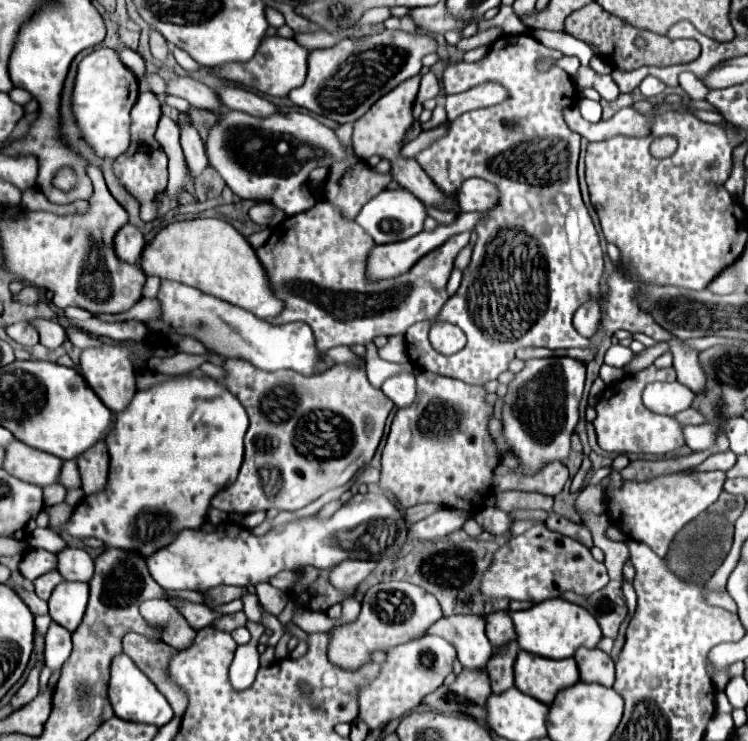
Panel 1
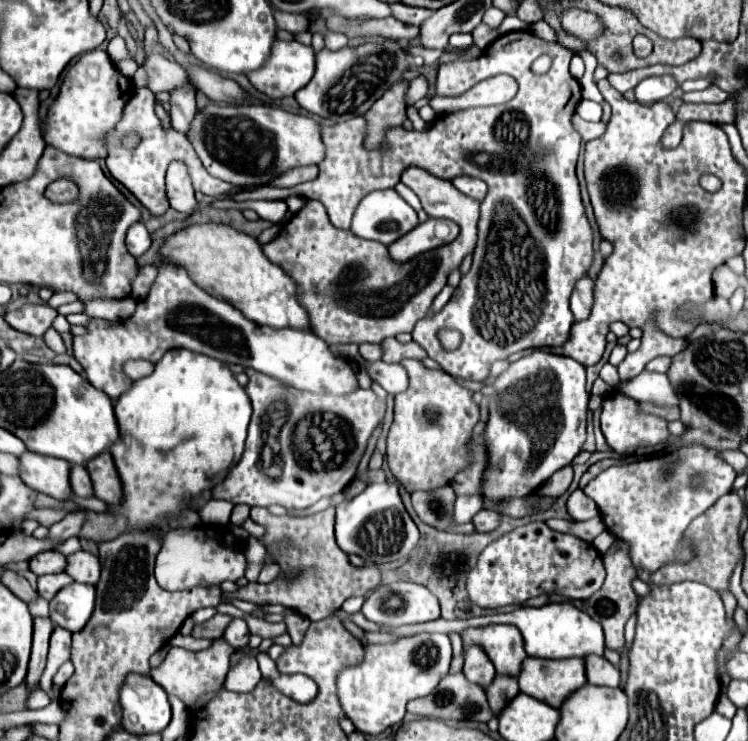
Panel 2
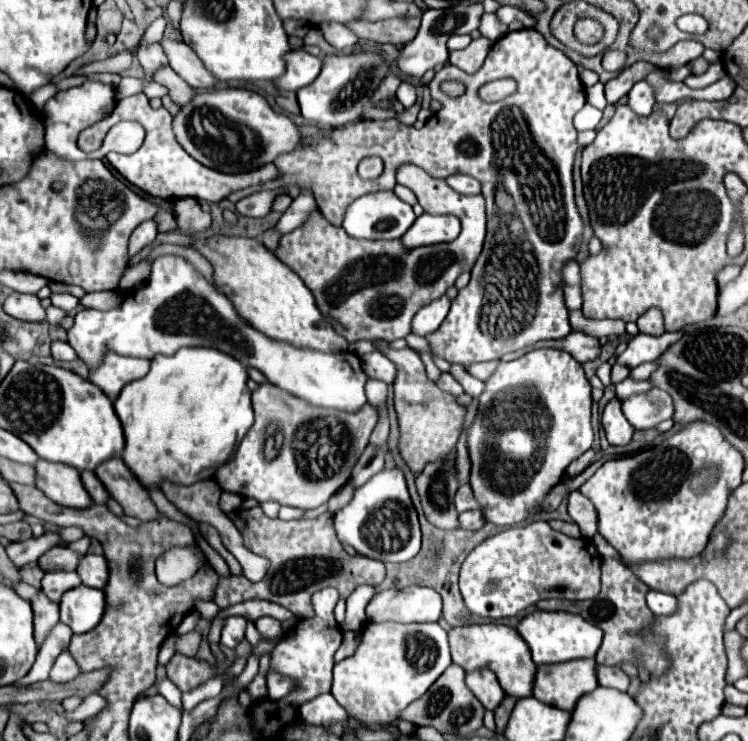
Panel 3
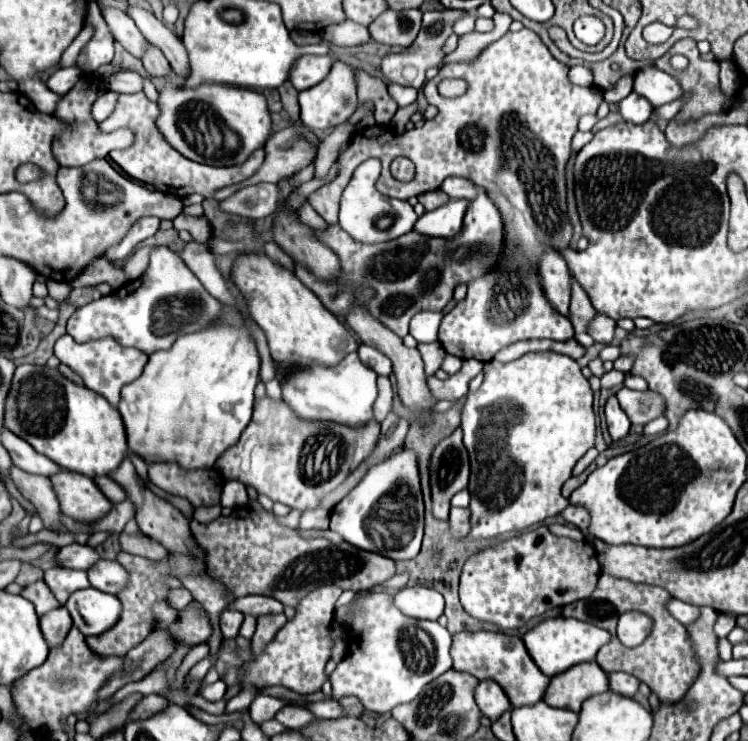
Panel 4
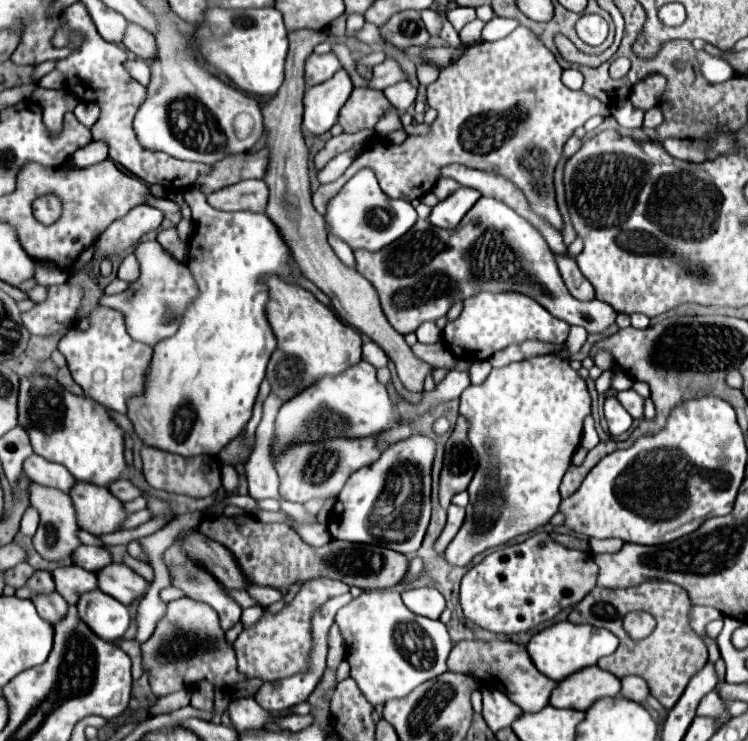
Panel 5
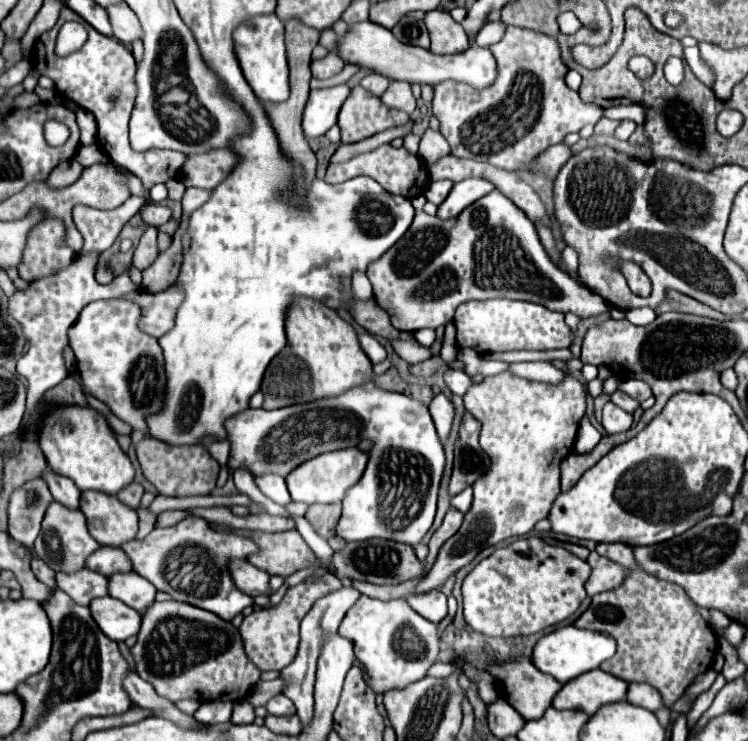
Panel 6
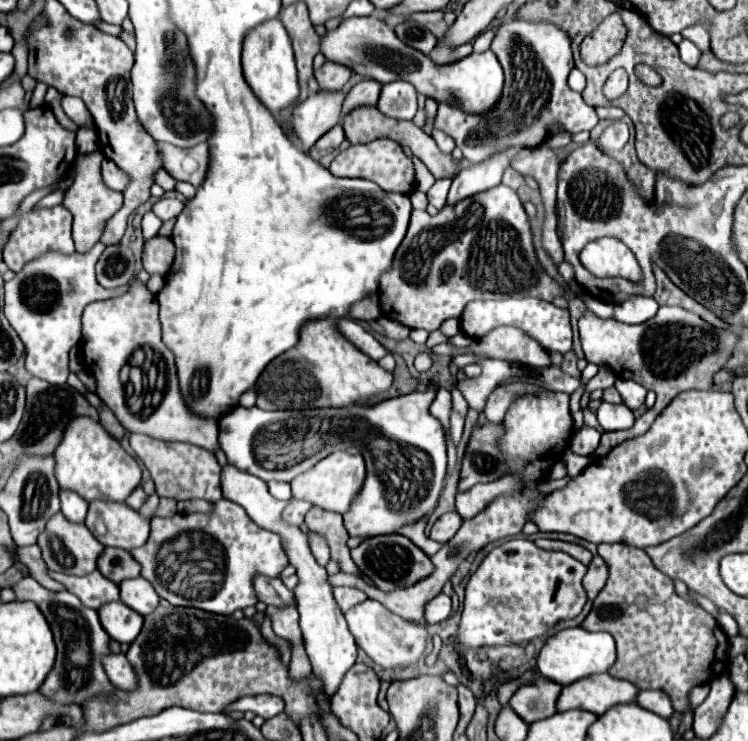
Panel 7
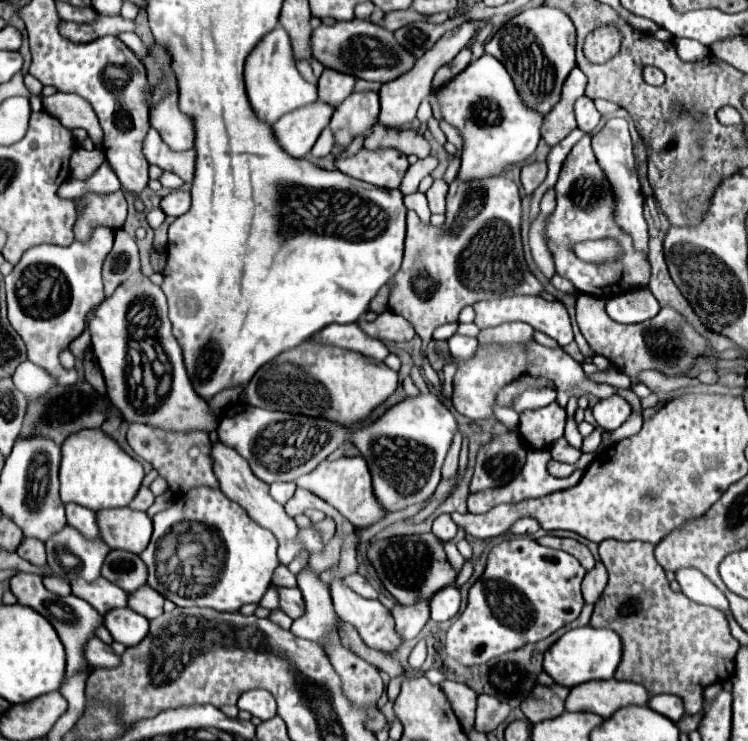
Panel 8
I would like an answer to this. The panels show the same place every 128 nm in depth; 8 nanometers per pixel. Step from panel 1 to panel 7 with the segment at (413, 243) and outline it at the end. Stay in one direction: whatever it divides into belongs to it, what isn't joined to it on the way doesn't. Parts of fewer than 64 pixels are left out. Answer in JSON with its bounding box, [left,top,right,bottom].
[446,148,518,204]

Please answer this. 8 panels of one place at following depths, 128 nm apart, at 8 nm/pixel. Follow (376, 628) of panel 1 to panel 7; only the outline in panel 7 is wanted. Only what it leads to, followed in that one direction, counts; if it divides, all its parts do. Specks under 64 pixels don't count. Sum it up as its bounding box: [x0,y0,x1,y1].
[424,594,452,624]

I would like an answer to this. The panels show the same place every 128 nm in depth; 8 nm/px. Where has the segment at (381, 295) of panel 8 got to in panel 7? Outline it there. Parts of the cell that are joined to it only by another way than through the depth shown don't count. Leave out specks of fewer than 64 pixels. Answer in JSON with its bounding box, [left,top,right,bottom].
[348,298,380,320]

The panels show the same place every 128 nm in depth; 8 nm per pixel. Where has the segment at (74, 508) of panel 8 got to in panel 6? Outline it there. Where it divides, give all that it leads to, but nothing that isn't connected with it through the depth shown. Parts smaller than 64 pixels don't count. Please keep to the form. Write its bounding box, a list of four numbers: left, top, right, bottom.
[42,468,80,508]

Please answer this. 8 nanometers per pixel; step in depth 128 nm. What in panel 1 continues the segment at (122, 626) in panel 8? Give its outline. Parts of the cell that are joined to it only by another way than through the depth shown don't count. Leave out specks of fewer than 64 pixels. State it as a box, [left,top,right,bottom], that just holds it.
[48,582,88,632]

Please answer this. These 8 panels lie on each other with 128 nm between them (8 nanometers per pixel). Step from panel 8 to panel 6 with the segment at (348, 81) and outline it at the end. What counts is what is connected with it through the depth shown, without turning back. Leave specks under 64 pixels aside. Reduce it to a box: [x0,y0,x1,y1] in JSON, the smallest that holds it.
[312,52,344,80]

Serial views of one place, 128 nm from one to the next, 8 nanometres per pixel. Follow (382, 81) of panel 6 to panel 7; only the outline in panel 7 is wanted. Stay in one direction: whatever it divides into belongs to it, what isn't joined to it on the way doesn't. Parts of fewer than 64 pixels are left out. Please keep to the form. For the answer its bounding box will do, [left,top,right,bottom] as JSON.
[342,80,382,114]

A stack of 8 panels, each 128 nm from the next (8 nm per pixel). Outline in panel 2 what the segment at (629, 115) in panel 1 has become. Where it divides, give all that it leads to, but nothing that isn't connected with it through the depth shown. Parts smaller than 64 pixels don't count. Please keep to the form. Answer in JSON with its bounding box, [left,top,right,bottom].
[572,114,606,142]

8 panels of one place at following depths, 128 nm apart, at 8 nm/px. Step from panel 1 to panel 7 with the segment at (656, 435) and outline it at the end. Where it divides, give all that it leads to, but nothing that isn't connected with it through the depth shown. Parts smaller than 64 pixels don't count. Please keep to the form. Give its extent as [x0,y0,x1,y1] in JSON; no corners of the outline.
[598,402,634,430]

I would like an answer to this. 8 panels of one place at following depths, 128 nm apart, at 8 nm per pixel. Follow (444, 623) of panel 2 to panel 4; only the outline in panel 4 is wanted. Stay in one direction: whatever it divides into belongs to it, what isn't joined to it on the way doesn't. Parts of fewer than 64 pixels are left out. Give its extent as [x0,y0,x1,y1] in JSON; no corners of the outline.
[524,618,610,676]

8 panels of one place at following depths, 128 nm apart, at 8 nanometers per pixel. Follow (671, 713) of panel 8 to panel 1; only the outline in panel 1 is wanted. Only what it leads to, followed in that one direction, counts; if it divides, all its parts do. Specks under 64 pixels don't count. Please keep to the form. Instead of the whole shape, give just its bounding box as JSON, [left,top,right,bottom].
[574,648,614,686]

